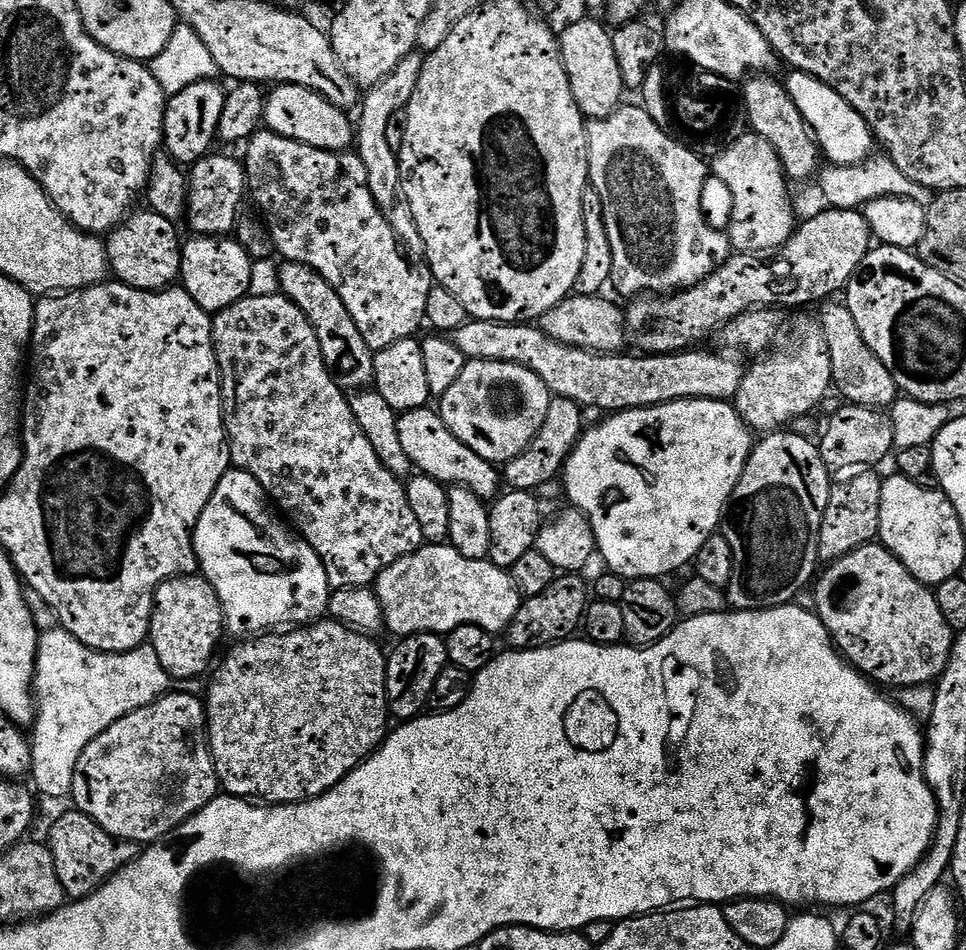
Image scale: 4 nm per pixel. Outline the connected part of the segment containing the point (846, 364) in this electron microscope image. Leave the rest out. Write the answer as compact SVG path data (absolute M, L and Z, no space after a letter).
M825 303L819 309L821 312L818 312L818 319L825 332L826 346L829 348L835 391L840 391L848 404L857 404L860 408L891 409L893 402L898 398L898 389L892 373L886 370L886 366L882 366L874 350L866 346L850 310L843 303L832 303Z

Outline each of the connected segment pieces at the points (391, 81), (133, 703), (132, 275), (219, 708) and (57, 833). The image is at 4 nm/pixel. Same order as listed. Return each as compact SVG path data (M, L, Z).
M413 54L402 58L402 62L398 62L396 69L385 80L367 89L358 108L358 113L360 112L360 124L358 120L358 148L360 144L360 149L358 149L358 155L362 166L366 168L370 194L374 198L378 210L384 215L392 231L396 233L397 241L404 246L412 243L415 245L419 241L420 235L404 193L404 183L400 177L400 158L399 155L390 150L386 140L386 130L394 118L399 117L407 109L410 98L416 89L418 78L422 74L423 65L423 55Z
M32 594L26 601L41 629L53 627L41 635L36 651L36 719L30 732L30 780L36 783L37 793L60 800L72 795L72 775L82 750L126 714L165 695L170 688L170 677L152 647L141 646L129 652L95 652L57 626L56 613L45 600Z
M133 211L119 228L107 233L108 267L121 284L129 284L143 292L163 292L179 281L182 240L176 237L175 223L154 211L140 211Z
M331 618L321 619L295 630L284 630L279 634L261 634L245 639L237 648L228 652L228 657L220 664L212 685L206 695L206 739L212 749L216 774L223 791L230 796L247 798L265 805L298 804L302 800L312 800L324 792L329 792L344 776L348 776L362 761L368 759L380 747L389 727L390 705L388 703L388 656L376 645L375 639L353 632L345 624L337 624Z
M75 810L62 813L53 822L46 847L52 854L54 870L58 874L58 882L64 895L72 900L80 900L91 894L95 888L101 888L115 872L132 864L142 851L141 845L133 844L130 840L116 839L106 830L102 830L98 822Z

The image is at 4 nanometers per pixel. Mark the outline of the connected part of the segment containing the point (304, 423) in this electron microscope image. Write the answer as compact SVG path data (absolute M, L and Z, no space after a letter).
M249 294L234 302L226 310L215 313L212 322L212 339L216 341L216 354L221 365L236 368L236 405L231 405L226 416L226 444L230 449L230 460L235 467L241 468L243 472L249 472L256 479L256 483L262 485L267 492L269 501L287 519L291 527L313 548L320 556L322 566L328 575L329 585L333 589L338 588L363 588L371 585L386 570L386 566L394 563L399 556L409 556L411 552L416 552L425 543L422 534L422 526L418 526L418 518L408 505L408 494L405 485L396 477L392 476L374 454L374 446L370 446L370 438L362 434L362 426L354 418L354 414L348 405L349 397L345 389L339 388L332 381L332 373L324 364L322 346L316 337L314 326L306 318L306 314L301 308L287 296L275 294L276 296L256 296Z

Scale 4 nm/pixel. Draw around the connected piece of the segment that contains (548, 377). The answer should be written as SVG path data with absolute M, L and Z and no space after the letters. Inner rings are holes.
M469 319L459 330L451 333L450 341L468 360L493 360L526 366L542 378L553 397L572 400L584 410L601 408L604 414L628 412L631 408L653 408L679 400L732 402L746 371L745 365L740 365L741 361L731 355L696 352L700 350L669 352L667 356L636 354L633 357L587 352L559 344L544 335L539 327L524 322L495 324Z

